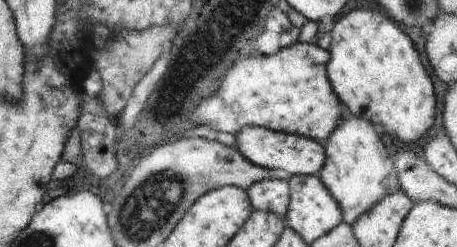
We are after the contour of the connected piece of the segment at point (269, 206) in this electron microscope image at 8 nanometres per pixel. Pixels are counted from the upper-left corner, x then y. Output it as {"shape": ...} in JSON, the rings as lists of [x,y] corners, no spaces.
{"shape":[[[265,178],[251,185],[246,192],[253,209],[270,211],[285,220],[289,208],[289,182]]]}

